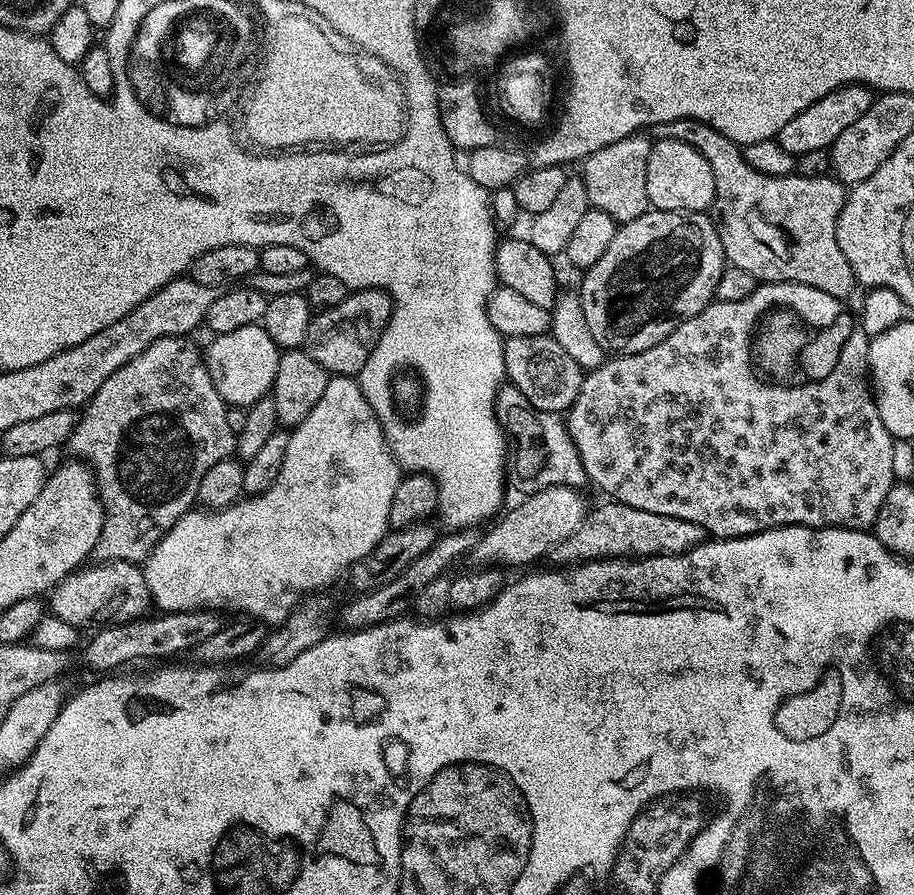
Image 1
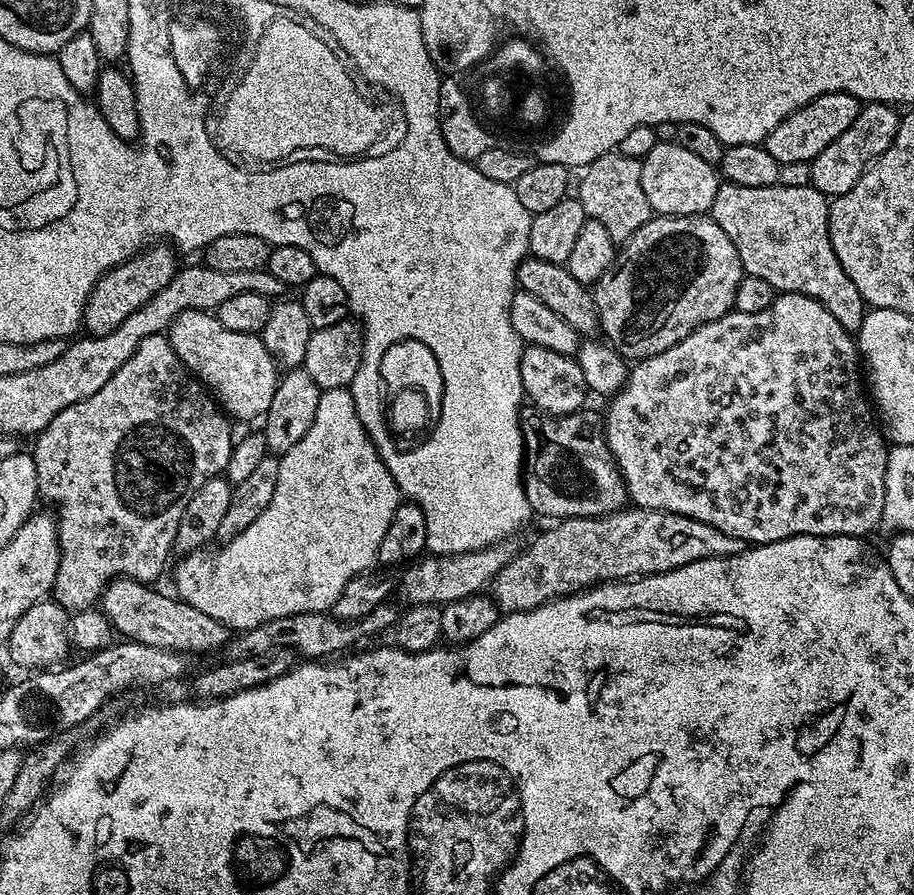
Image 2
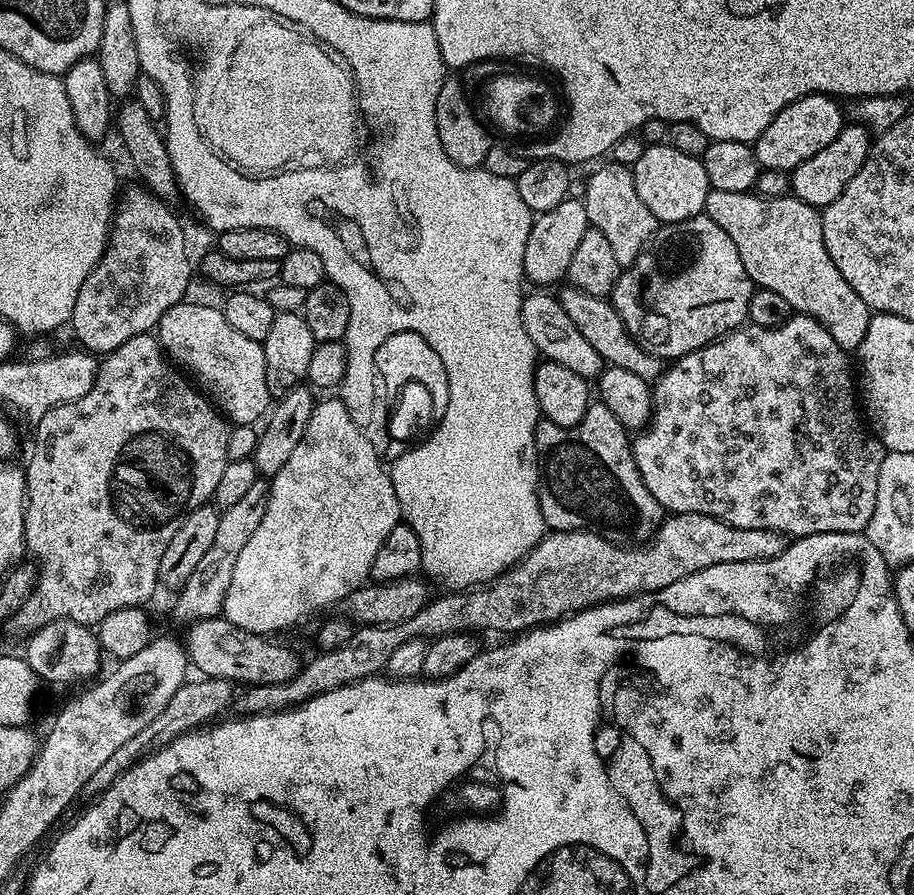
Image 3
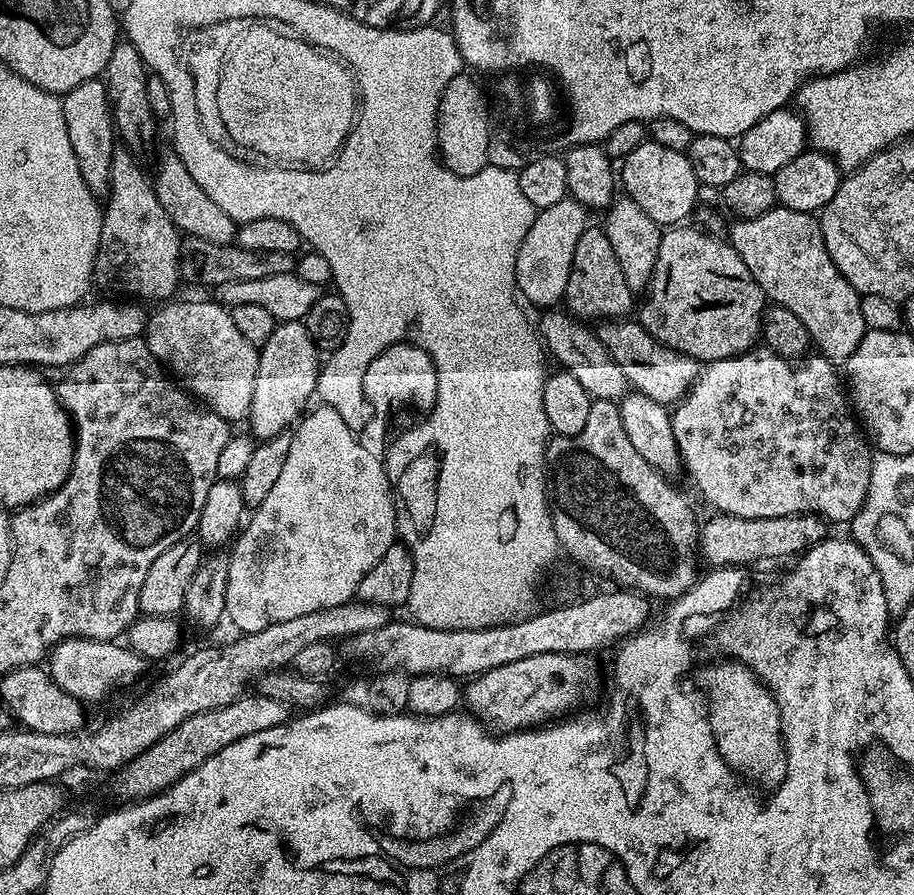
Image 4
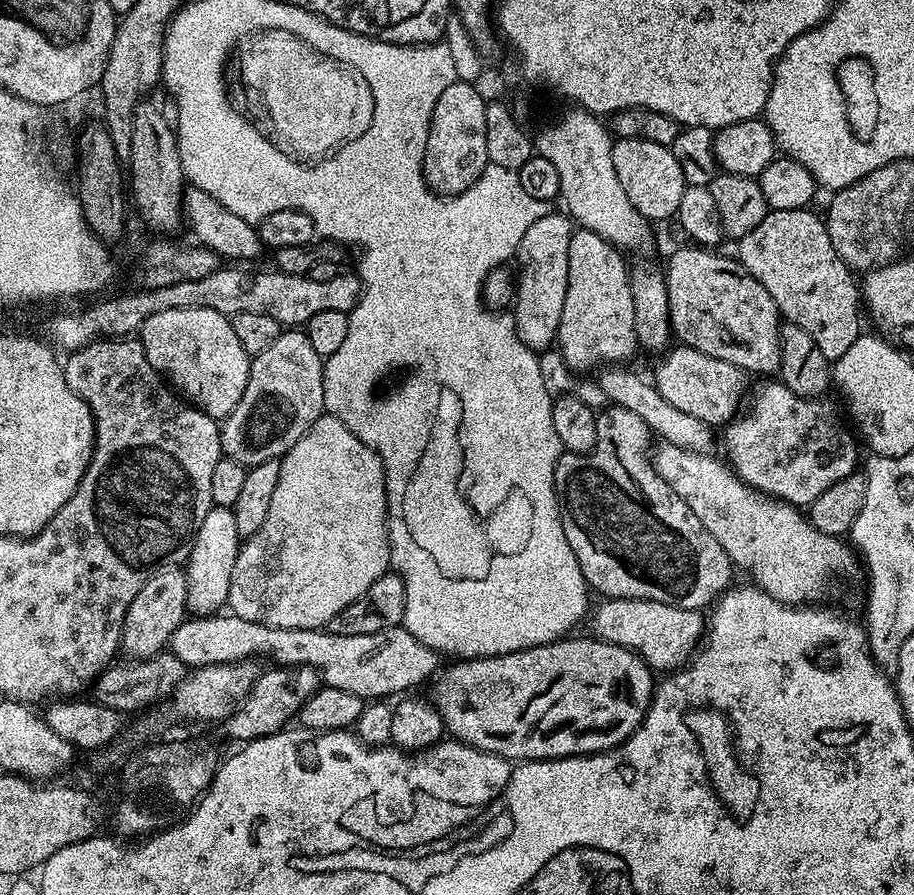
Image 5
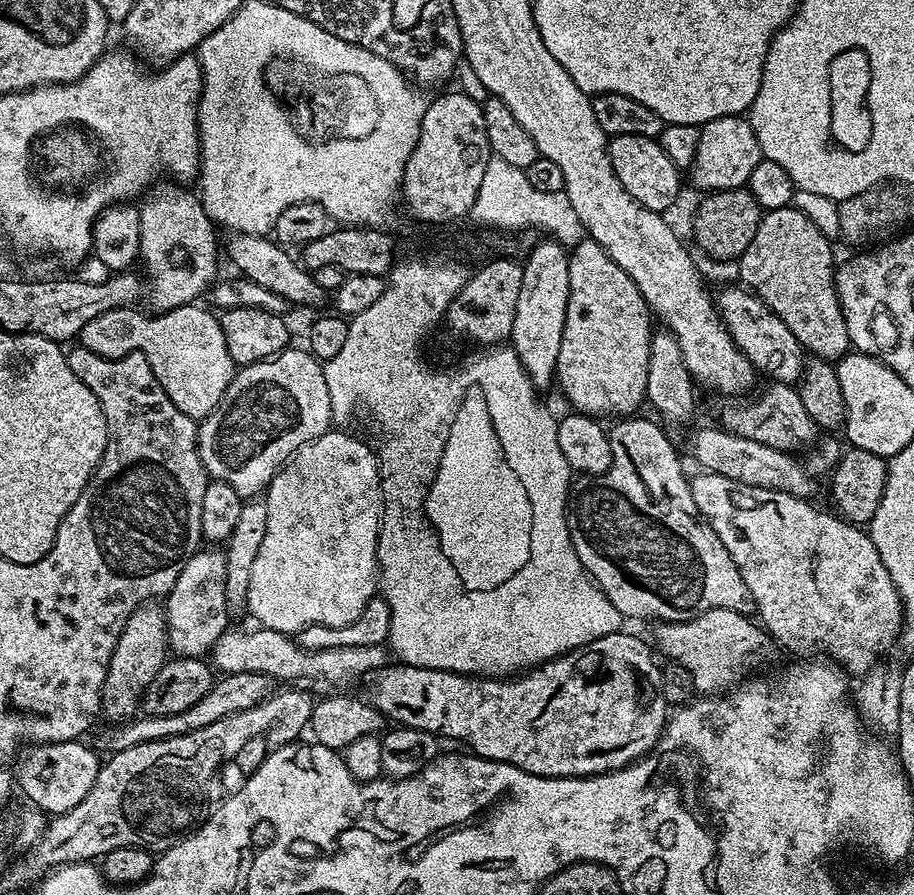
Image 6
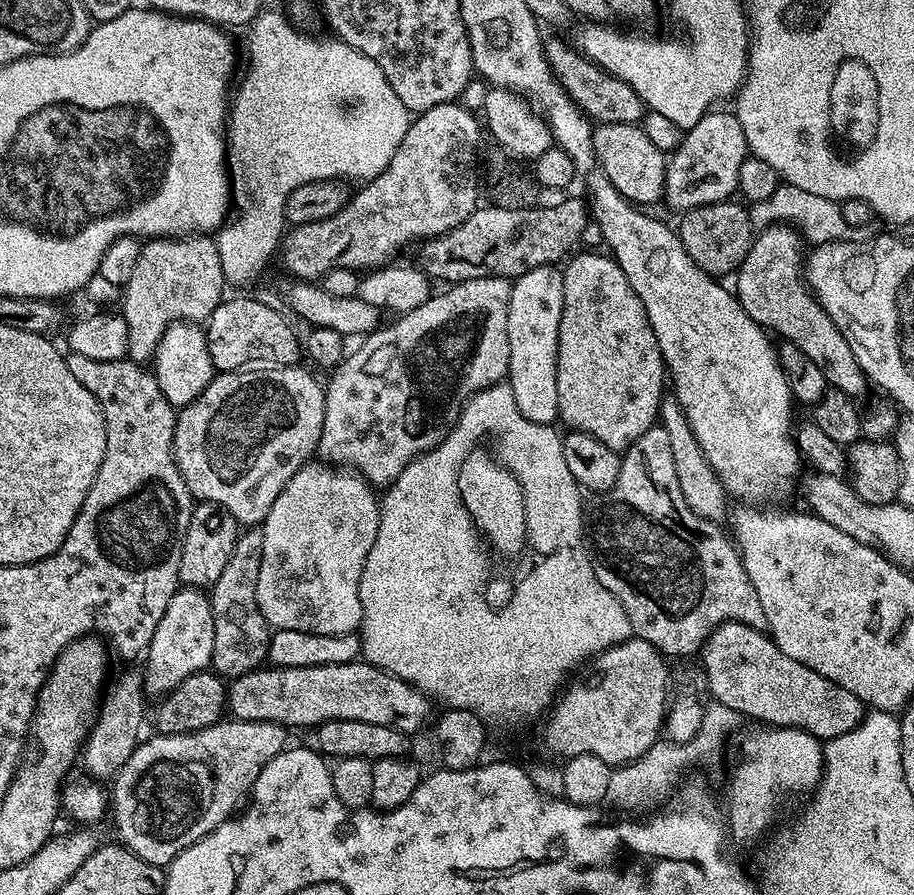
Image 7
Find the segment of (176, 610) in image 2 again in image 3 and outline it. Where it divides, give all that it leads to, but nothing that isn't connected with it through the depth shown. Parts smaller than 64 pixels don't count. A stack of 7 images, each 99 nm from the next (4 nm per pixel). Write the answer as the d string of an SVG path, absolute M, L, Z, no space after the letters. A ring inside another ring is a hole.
M223 615L215 616L214 618L206 618L205 620L197 620L195 622L189 623L187 625L188 633L185 636L182 636L182 643L184 645L184 649L188 651L188 659L190 661L191 667L193 669L196 668L201 677L204 678L211 678L214 680L230 680L235 682L237 685L240 686L255 686L258 684L285 684L287 680L293 680L296 677L296 673L298 671L298 664L295 664L292 661L292 652L290 649L287 648L284 644L275 644L275 639L269 638L267 635L258 633L258 632L247 632L246 630L242 630L241 628L236 628L234 626L234 622L230 622L229 620L224 619Z

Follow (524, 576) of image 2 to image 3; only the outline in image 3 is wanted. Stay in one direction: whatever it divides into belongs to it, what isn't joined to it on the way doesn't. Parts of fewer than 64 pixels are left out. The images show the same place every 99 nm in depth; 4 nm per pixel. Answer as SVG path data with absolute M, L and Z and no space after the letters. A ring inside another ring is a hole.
M677 512L675 514L665 515L664 521L661 522L660 527L656 529L656 533L641 548L624 548L628 546L617 546L613 541L606 539L604 536L599 536L597 532L554 532L549 531L543 540L538 543L516 564L511 568L507 568L502 575L497 576L495 580L489 580L483 586L477 586L467 590L456 590L451 594L452 596L442 596L438 600L436 598L429 599L428 605L422 610L418 610L418 614L414 614L414 618L410 618L406 622L398 622L394 626L378 626L372 624L369 626L360 626L355 629L350 638L350 642L346 642L342 646L338 646L329 652L320 652L316 657L309 662L308 665L301 667L296 673L293 680L287 680L285 684L258 684L249 687L247 690L235 697L234 708L235 711L242 716L261 716L263 712L284 712L287 708L294 708L298 704L305 704L310 698L314 698L318 694L326 694L335 688L341 688L347 684L357 684L359 680L367 680L369 676L375 676L383 673L388 667L390 662L390 654L394 654L394 650L398 650L398 646L402 646L402 642L410 642L411 640L427 640L429 642L436 639L438 636L445 636L454 632L475 632L477 634L483 633L483 628L489 628L492 632L512 632L508 634L519 634L526 632L530 628L538 628L546 624L554 624L557 620L562 620L566 616L572 615L573 612L581 612L583 608L591 608L593 604L607 604L610 600L626 600L629 596L638 596L641 592L657 592L666 586L670 586L674 582L678 582L682 578L686 578L690 574L694 574L698 570L706 570L706 566L718 566L722 562L758 562L759 560L769 560L778 554L782 554L788 545L787 537L783 532L775 532L774 530L742 530L738 526L730 526L726 522L722 522L713 516L706 514L698 514L697 512Z

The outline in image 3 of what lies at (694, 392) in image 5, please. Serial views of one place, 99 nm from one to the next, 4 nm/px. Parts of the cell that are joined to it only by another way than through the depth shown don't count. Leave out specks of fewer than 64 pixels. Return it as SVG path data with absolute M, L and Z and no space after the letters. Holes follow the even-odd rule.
M571 286L561 287L560 290L558 299L562 310L566 310L570 322L574 322L574 327L585 336L586 342L590 342L590 346L594 346L594 350L598 350L601 361L605 365L622 366L626 370L632 371L633 374L638 374L638 378L649 382L659 380L661 372L666 367L665 361L642 350L642 346L638 346L632 341L622 318L618 318L618 314L605 297L586 294Z

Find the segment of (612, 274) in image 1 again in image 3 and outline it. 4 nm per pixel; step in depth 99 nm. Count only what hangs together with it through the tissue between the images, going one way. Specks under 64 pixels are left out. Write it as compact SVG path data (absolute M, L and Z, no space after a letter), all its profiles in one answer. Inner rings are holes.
M701 214L677 224L665 224L657 227L656 235L652 237L652 241L644 249L644 253L633 264L627 265L621 271L620 277L616 279L616 285L612 287L610 293L610 303L612 309L618 314L618 318L622 318L622 322L635 344L642 346L642 350L660 357L661 360L671 362L679 360L681 356L690 354L702 346L712 344L715 340L720 340L729 332L734 332L741 327L748 320L748 307L753 291L754 285L750 274L746 274L746 266L742 266L742 258L738 258L738 246L734 246L734 242L730 242L726 230L722 230L722 226L718 226L718 222L714 222L710 217Z

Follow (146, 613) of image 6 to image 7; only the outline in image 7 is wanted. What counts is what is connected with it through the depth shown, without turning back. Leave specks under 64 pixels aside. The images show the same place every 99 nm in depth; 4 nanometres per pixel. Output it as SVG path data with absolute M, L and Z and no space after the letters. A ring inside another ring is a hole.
M139 671L124 672L116 681L107 685L102 696L102 711L96 722L88 731L88 739L82 749L82 764L89 777L94 781L108 782L122 770L126 758L134 754L134 750L142 742L140 731L144 728L144 677Z

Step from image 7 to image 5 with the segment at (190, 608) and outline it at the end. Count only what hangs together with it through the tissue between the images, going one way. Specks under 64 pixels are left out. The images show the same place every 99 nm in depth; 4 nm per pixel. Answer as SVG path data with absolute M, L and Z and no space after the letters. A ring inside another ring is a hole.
M213 506L206 518L202 518L202 526L198 526L198 534L193 538L192 547L188 550L186 575L189 613L216 614L227 605L230 574L234 574L234 562L240 553L241 543L242 537L238 534L238 526L234 522L231 508Z

